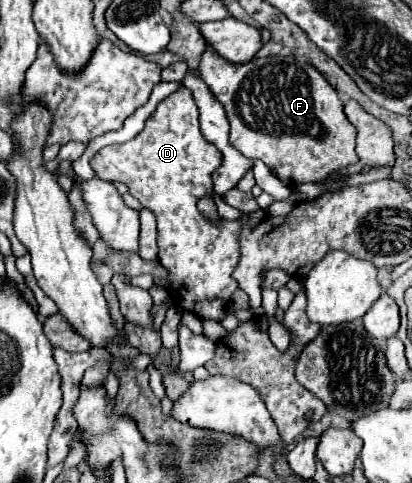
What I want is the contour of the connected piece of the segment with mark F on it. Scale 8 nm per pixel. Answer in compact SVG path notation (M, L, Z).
M207 46L199 60L199 72L205 84L209 84L215 98L225 106L229 124L231 124L231 144L247 158L259 158L281 182L285 184L307 184L321 182L335 170L359 162L355 152L355 134L357 130L349 124L343 102L337 96L337 90L329 86L319 70L297 60L283 56L255 58L247 64L231 64L219 56L213 48Z

